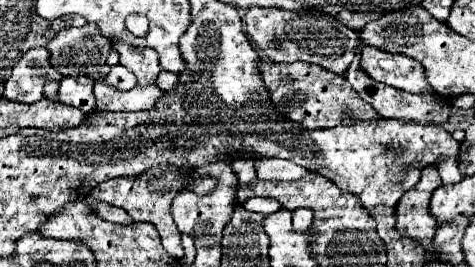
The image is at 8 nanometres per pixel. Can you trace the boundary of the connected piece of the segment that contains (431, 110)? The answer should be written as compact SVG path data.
M359 41L357 45L357 51L355 51L355 59L351 61L349 69L345 71L345 77L347 81L351 83L351 87L361 95L363 101L367 101L369 105L373 105L373 109L377 109L377 113L383 117L383 119L403 119L403 121L427 121L427 123L443 123L447 121L449 117L449 111L451 111L451 99L439 99L439 95L411 95L411 93L405 93L401 89L395 89L395 87L389 87L389 85L383 85L371 77L367 77L367 73L363 73L363 69L359 67L359 53L361 53L361 47L363 47L363 41Z

